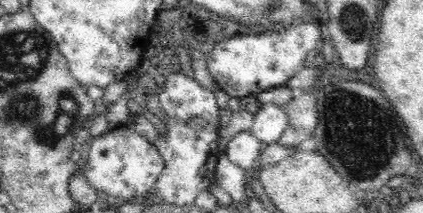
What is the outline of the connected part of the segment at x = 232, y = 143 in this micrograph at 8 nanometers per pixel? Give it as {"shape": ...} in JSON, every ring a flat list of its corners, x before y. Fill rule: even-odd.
{"shape":[[245,131,233,135,227,144,225,153,235,165,248,173,253,173,261,150,261,142,252,132]]}

